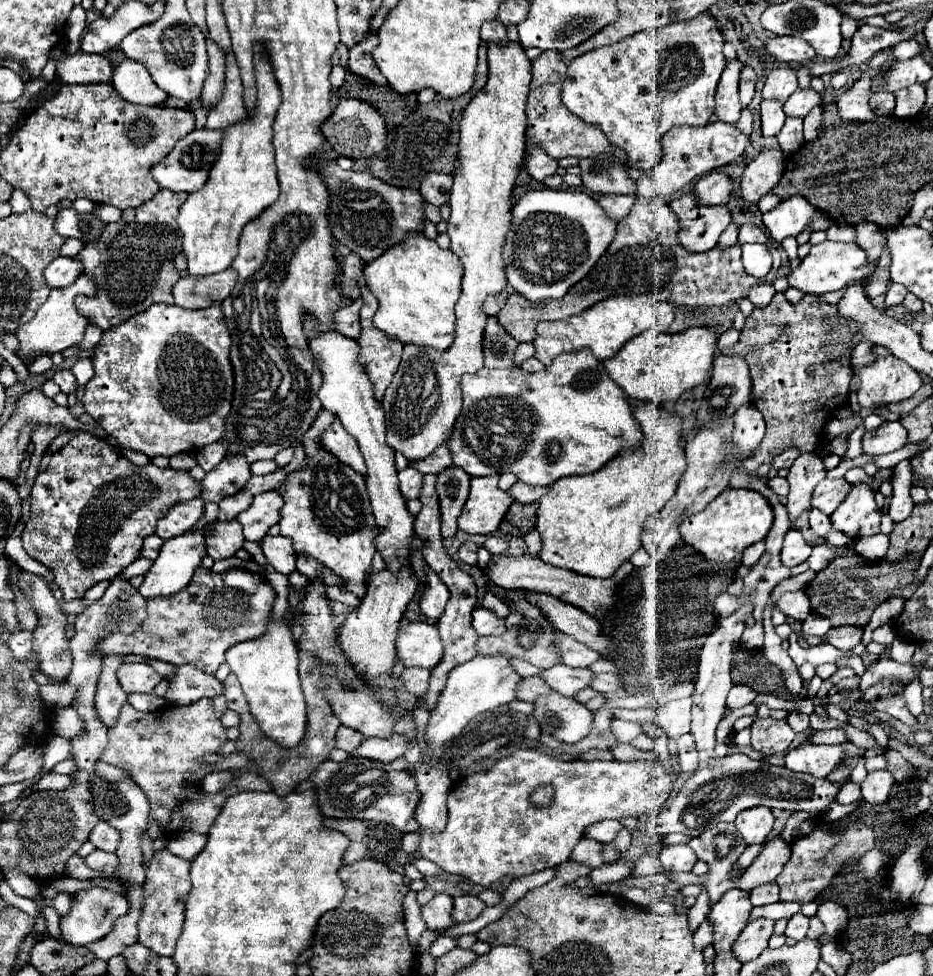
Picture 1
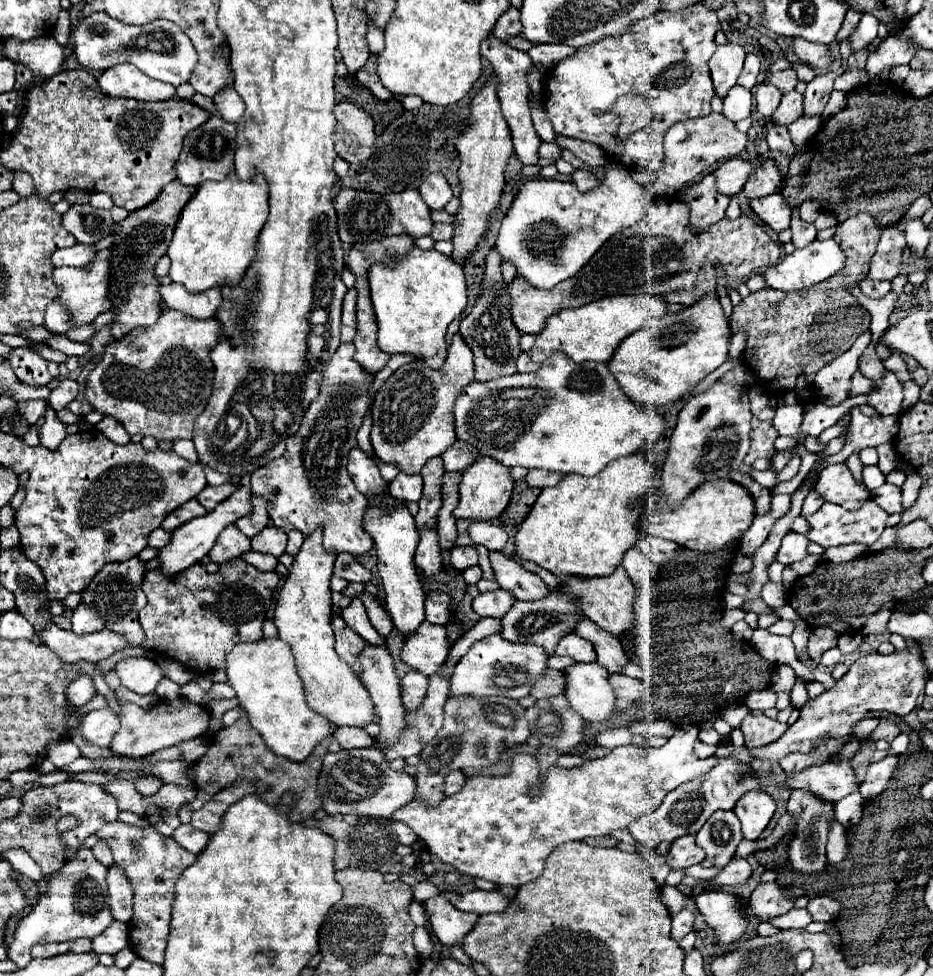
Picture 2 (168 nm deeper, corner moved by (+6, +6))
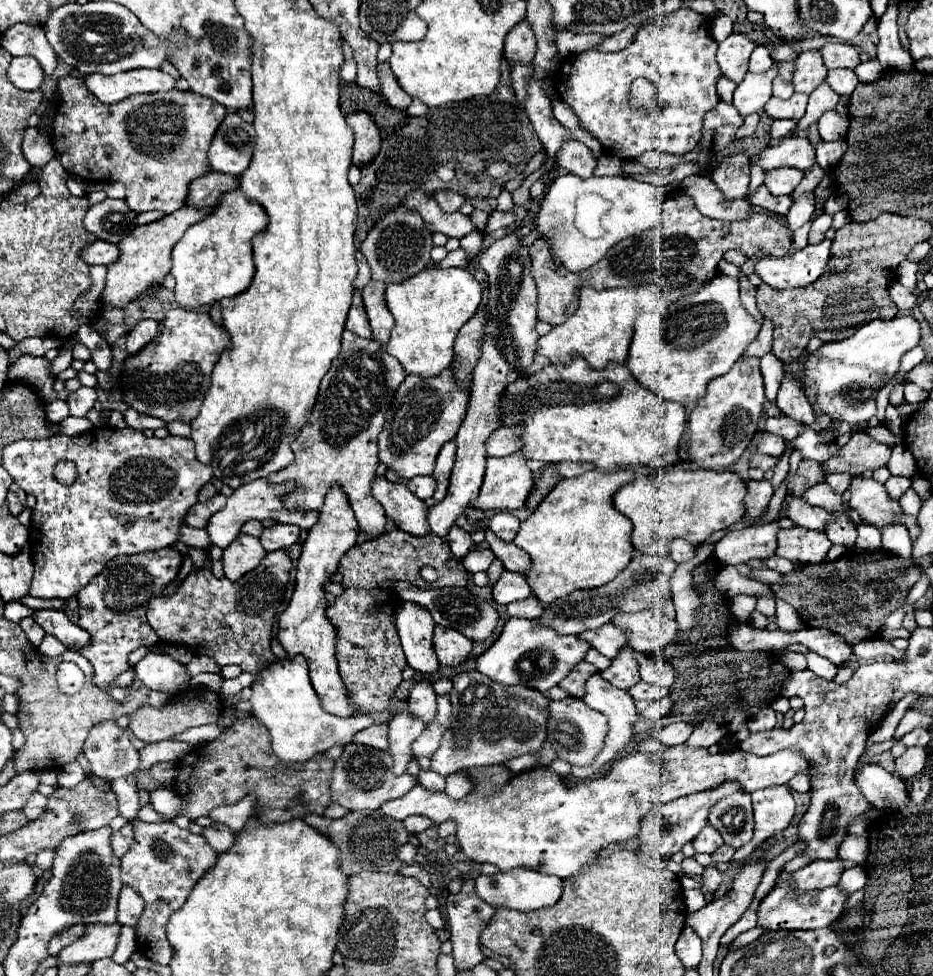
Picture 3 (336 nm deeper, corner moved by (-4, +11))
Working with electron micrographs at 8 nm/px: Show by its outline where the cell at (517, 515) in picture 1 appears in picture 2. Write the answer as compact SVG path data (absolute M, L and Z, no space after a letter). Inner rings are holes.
M524 479L516 481L514 495L512 495L506 511L500 515L500 523L502 525L514 525L514 527L518 527L526 519L526 515L530 513L530 509L532 509L532 505L534 505L534 501L536 501L538 495L540 495L540 489L528 487L524 483Z

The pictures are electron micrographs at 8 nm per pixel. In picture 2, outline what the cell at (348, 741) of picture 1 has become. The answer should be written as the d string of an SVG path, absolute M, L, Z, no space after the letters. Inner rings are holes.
M340 727L334 739L340 743L342 749L360 749L374 745L374 739L360 727Z

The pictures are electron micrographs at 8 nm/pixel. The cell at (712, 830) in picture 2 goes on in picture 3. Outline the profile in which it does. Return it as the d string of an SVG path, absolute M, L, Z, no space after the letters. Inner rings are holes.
M740 792L720 800L712 808L708 820L722 834L724 842L738 850L752 838L754 820L752 820L750 794Z

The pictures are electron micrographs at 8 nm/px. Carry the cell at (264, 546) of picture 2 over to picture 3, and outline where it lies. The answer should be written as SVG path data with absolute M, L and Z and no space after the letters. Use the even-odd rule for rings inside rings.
M274 524L270 528L264 528L264 532L260 536L260 542L262 542L266 552L272 552L272 550L280 550L280 548L288 548L288 546L296 544L298 536L300 536L298 526Z

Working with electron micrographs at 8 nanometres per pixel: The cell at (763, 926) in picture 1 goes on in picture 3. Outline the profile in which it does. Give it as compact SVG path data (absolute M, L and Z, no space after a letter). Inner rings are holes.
M816 860L792 874L790 888L794 892L810 892L810 890L822 890L828 886L836 886L840 880L844 866L842 862L826 862L826 860Z

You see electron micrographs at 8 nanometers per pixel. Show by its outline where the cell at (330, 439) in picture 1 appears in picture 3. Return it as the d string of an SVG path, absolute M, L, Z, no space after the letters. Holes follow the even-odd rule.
M376 476L372 484L374 498L384 506L386 516L396 522L396 526L408 534L424 536L430 532L426 522L426 504L416 498L404 484Z

